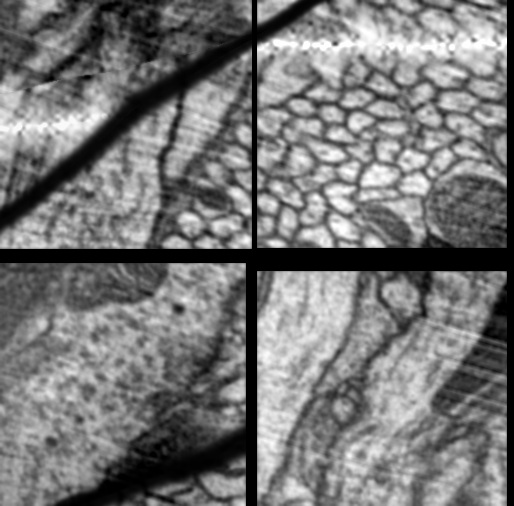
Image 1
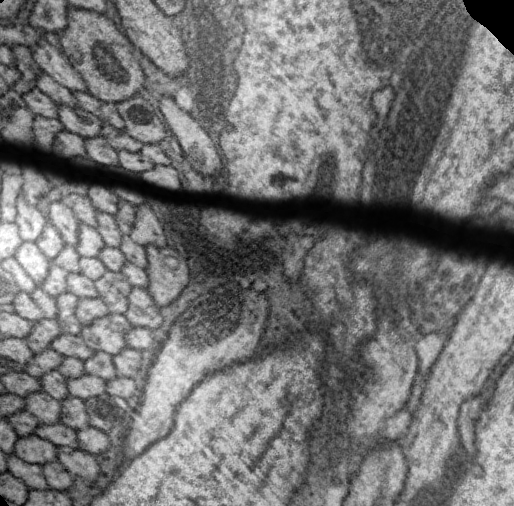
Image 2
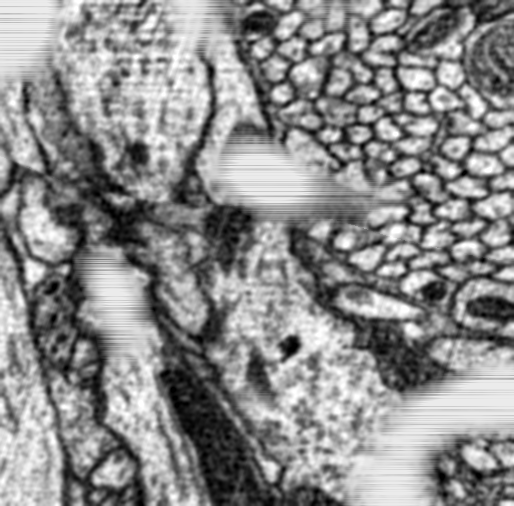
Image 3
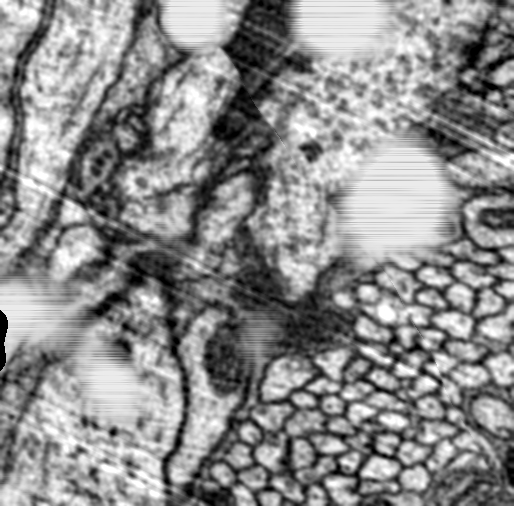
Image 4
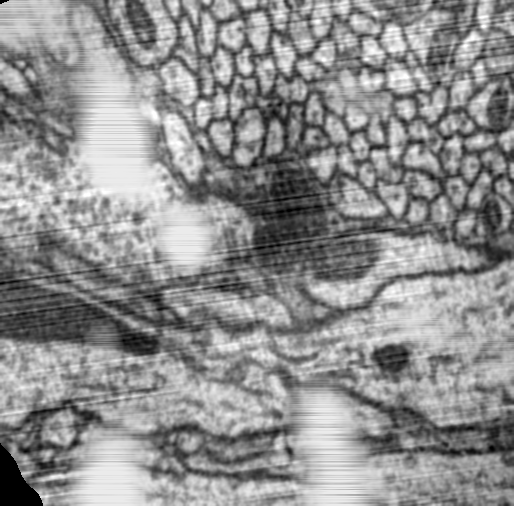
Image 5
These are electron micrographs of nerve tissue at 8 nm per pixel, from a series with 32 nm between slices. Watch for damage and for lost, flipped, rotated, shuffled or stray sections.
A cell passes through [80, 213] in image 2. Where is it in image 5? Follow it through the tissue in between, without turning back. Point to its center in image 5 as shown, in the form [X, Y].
[333, 100]

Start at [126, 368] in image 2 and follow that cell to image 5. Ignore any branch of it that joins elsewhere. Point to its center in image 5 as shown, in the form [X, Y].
[442, 214]

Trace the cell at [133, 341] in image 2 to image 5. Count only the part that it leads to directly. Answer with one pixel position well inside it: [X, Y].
[419, 212]

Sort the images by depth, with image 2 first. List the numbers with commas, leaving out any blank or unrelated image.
2, 3, 4, 1, 5

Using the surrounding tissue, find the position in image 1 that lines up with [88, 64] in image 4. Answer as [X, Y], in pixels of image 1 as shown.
[307, 338]

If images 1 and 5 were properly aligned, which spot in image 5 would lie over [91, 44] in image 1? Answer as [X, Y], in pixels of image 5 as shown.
[333, 381]

